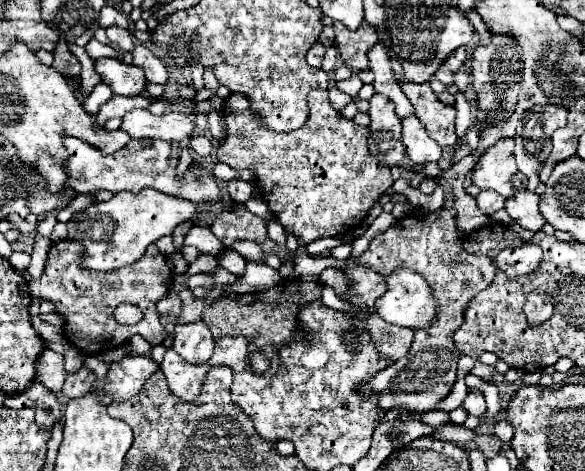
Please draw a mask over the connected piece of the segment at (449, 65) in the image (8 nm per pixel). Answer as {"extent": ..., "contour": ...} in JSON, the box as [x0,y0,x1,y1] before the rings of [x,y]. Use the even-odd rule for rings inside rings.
{"extent":[434,47,466,87],"contour":[[[460,47],[460,49],[456,49],[456,51],[440,65],[440,69],[436,71],[434,77],[436,77],[440,83],[444,83],[446,87],[450,87],[450,85],[454,83],[456,71],[464,65],[464,61],[466,61],[466,49]]]}

